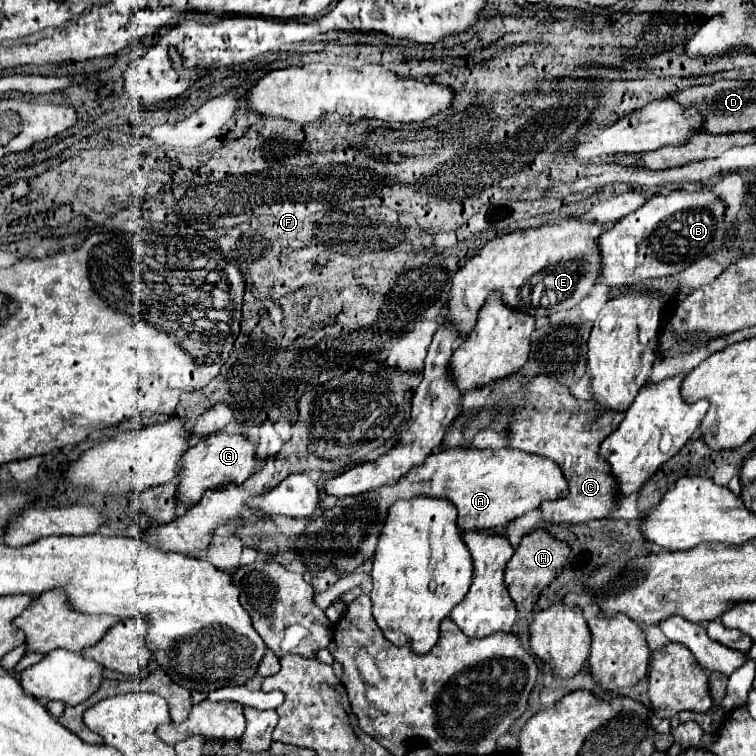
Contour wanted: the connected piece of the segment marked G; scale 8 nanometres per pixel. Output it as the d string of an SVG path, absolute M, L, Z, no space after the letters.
M216 431L212 435L200 437L194 447L182 455L182 471L178 477L178 501L192 507L200 501L202 493L220 487L226 481L244 483L256 469L258 459L254 457L254 443L246 435L234 435L228 431Z

